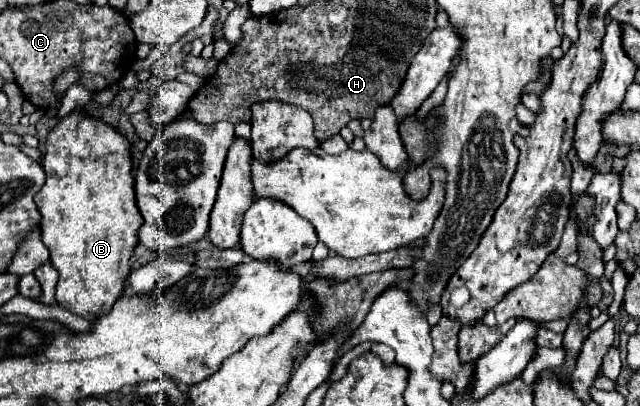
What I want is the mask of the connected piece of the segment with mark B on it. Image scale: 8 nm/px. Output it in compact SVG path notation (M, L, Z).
M73 110L47 134L47 152L43 154L43 168L47 182L35 196L41 214L41 236L51 252L51 264L59 272L57 302L71 312L91 318L109 310L123 292L123 282L131 274L131 256L137 246L137 230L143 224L141 212L133 196L131 176L131 144L113 126L97 120L83 110Z

